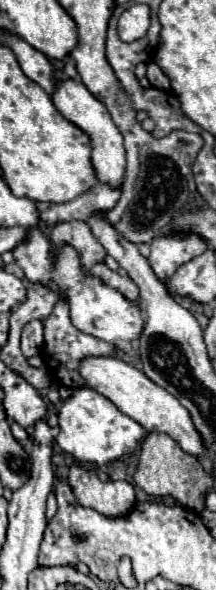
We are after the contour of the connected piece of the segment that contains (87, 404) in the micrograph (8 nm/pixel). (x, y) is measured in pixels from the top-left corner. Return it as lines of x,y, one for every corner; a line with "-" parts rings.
87,386
75,388
72,396
64,400
58,412
58,422
60,434
56,436
56,444
64,452
78,456
80,462
90,462
96,466
106,466
116,460
128,460
130,456
134,456
134,452
142,444
142,438
146,436
146,430
138,422
122,414
108,398

